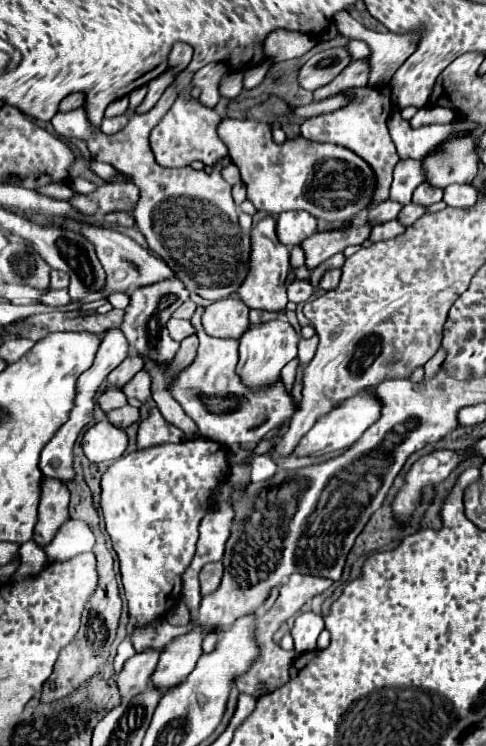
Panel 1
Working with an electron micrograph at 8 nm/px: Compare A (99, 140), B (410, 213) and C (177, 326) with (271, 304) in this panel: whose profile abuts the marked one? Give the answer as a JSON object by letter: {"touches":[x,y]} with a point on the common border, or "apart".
{"A":{"touches":[249,264]},"B":"apart","C":"apart"}

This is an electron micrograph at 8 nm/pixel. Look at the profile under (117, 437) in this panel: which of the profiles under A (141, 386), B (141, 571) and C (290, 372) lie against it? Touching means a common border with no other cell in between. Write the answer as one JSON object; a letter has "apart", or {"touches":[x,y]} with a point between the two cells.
{"A":"apart","B":{"touches":[116,458]},"C":"apart"}

